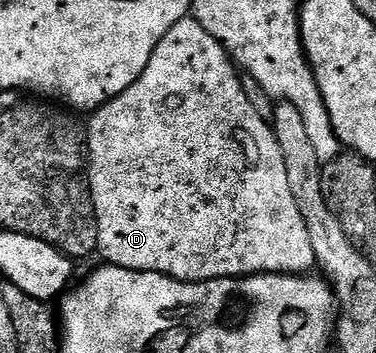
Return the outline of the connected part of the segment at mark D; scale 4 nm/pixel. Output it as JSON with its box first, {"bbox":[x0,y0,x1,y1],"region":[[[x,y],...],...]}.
{"bbox":[87,16,315,282],"region":[[[190,16],[179,20],[163,40],[151,52],[151,60],[147,60],[147,68],[143,68],[143,76],[131,84],[119,96],[115,96],[110,102],[104,102],[92,111],[89,122],[89,134],[87,130],[87,185],[89,187],[89,197],[93,200],[93,216],[97,221],[97,249],[98,255],[102,254],[104,261],[110,266],[118,266],[127,270],[136,270],[137,272],[155,272],[156,274],[166,274],[169,278],[174,278],[180,282],[206,282],[207,280],[219,280],[220,278],[244,278],[251,274],[295,274],[305,276],[314,269],[315,266],[315,248],[311,248],[311,236],[307,236],[307,224],[303,224],[303,216],[295,204],[295,196],[291,196],[291,187],[287,185],[287,164],[283,164],[283,152],[279,152],[277,138],[273,135],[272,125],[268,121],[260,118],[259,113],[249,103],[249,94],[247,90],[241,87],[241,82],[237,79],[239,75],[238,67],[235,65],[229,53],[223,46],[217,43],[215,38],[202,28],[197,19]]]}

